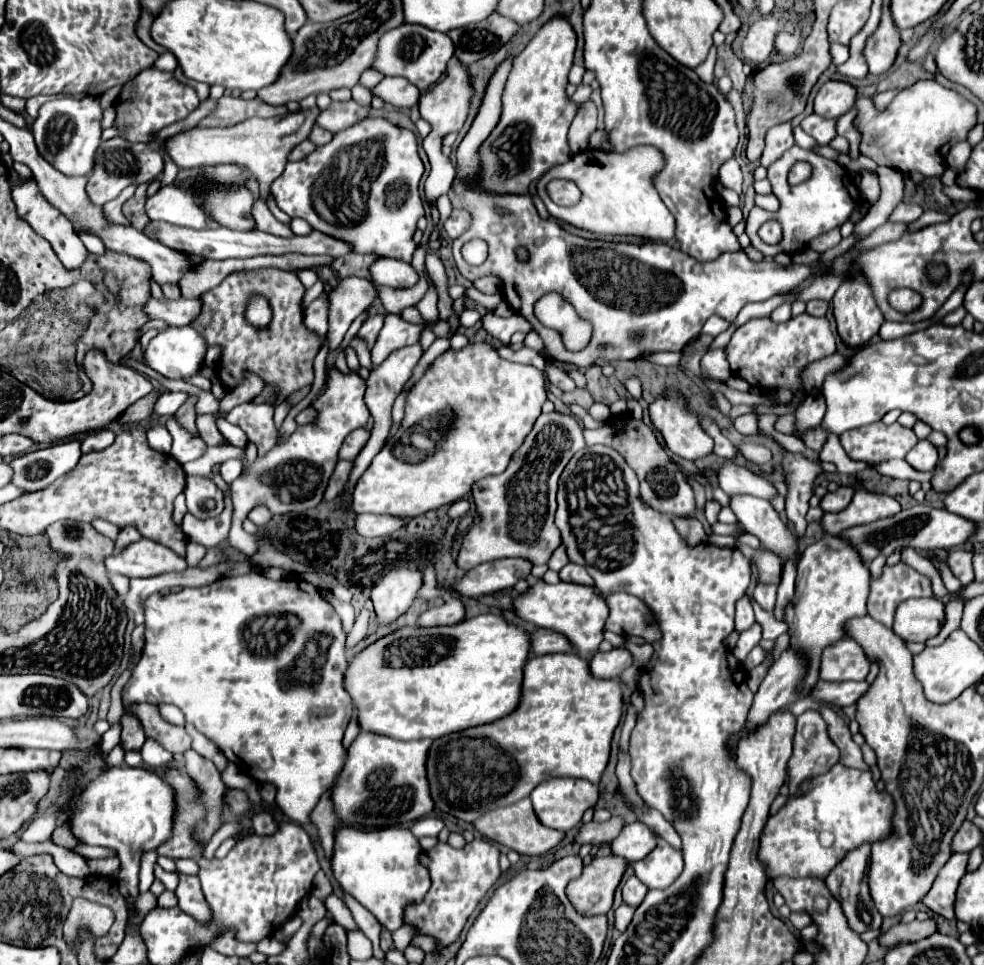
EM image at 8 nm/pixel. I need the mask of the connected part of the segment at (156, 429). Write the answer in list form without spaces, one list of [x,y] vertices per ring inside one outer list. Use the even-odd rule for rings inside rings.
[[[162,423],[154,424],[147,431],[148,444],[152,449],[160,451],[162,453],[170,453],[172,446],[172,437],[168,433],[168,429],[162,425]]]

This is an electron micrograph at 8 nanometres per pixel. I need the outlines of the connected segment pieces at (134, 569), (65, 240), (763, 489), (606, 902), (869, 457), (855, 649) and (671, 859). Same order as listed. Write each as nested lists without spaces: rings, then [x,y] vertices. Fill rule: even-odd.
[[[142,537],[140,541],[128,545],[124,551],[110,555],[106,559],[106,569],[108,573],[122,573],[134,579],[134,577],[156,577],[162,573],[184,571],[188,569],[188,563],[172,549]]]
[[[28,181],[28,183],[24,183],[24,185],[12,187],[12,197],[14,197],[14,201],[16,201],[18,209],[20,209],[20,217],[24,217],[38,235],[42,235],[44,239],[50,241],[50,245],[52,245],[54,251],[58,253],[58,257],[60,257],[60,261],[62,261],[64,267],[68,267],[68,269],[78,269],[78,267],[84,265],[84,261],[88,259],[86,247],[82,245],[80,237],[76,237],[72,225],[68,223],[68,219],[66,219],[54,205],[50,205],[50,203],[46,201],[46,197],[40,193],[40,189],[38,189],[38,185],[36,185],[34,181]]]
[[[722,461],[718,467],[718,481],[724,493],[734,495],[734,493],[748,493],[754,497],[770,499],[776,495],[776,489],[770,485],[770,481],[754,475],[746,467],[740,467],[732,461]]]
[[[594,857],[582,875],[568,885],[568,897],[582,915],[608,913],[612,909],[614,891],[626,873],[624,857]]]
[[[878,421],[868,427],[858,427],[842,433],[840,443],[850,459],[880,465],[882,461],[890,459],[904,459],[906,453],[918,443],[918,437],[912,429],[900,423],[884,425]]]
[[[846,639],[822,653],[820,679],[824,681],[864,681],[870,671],[870,659],[858,641]]]
[[[658,839],[658,847],[632,867],[636,877],[648,889],[666,889],[676,881],[676,877],[680,877],[682,865],[682,853],[672,849],[664,839]]]

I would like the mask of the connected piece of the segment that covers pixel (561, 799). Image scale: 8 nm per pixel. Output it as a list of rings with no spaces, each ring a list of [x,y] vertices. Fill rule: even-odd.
[[[548,779],[548,781],[540,783],[530,793],[534,811],[540,819],[540,823],[550,827],[550,829],[560,829],[560,831],[576,829],[582,821],[584,811],[594,807],[598,803],[598,797],[600,797],[598,785],[594,785],[590,781],[584,781],[584,779]]]

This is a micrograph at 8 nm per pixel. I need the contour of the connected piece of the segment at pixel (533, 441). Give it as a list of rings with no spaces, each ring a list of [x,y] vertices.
[[[560,411],[542,413],[508,469],[502,475],[484,477],[474,483],[472,495],[478,515],[462,539],[456,565],[468,571],[480,563],[512,555],[546,555],[550,559],[552,551],[560,545],[560,531],[554,523],[558,479],[574,453],[584,447],[582,425],[576,417]]]

